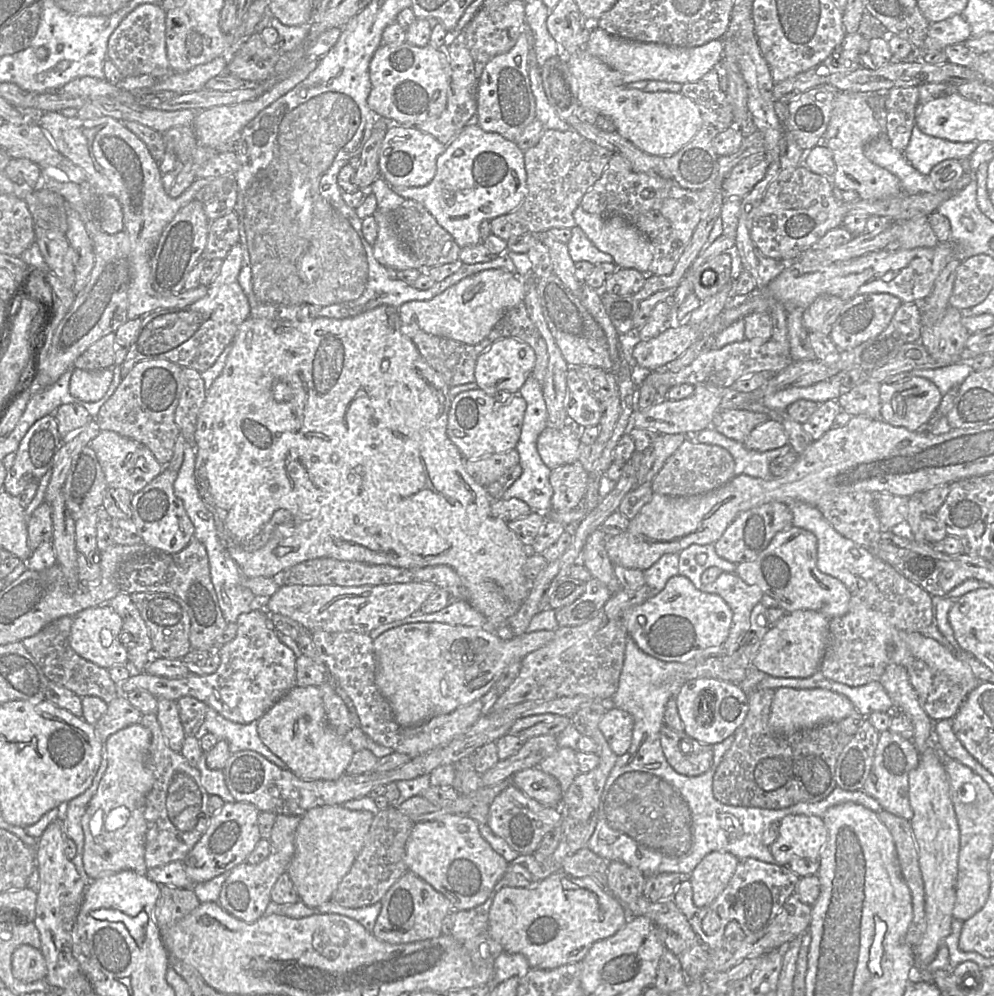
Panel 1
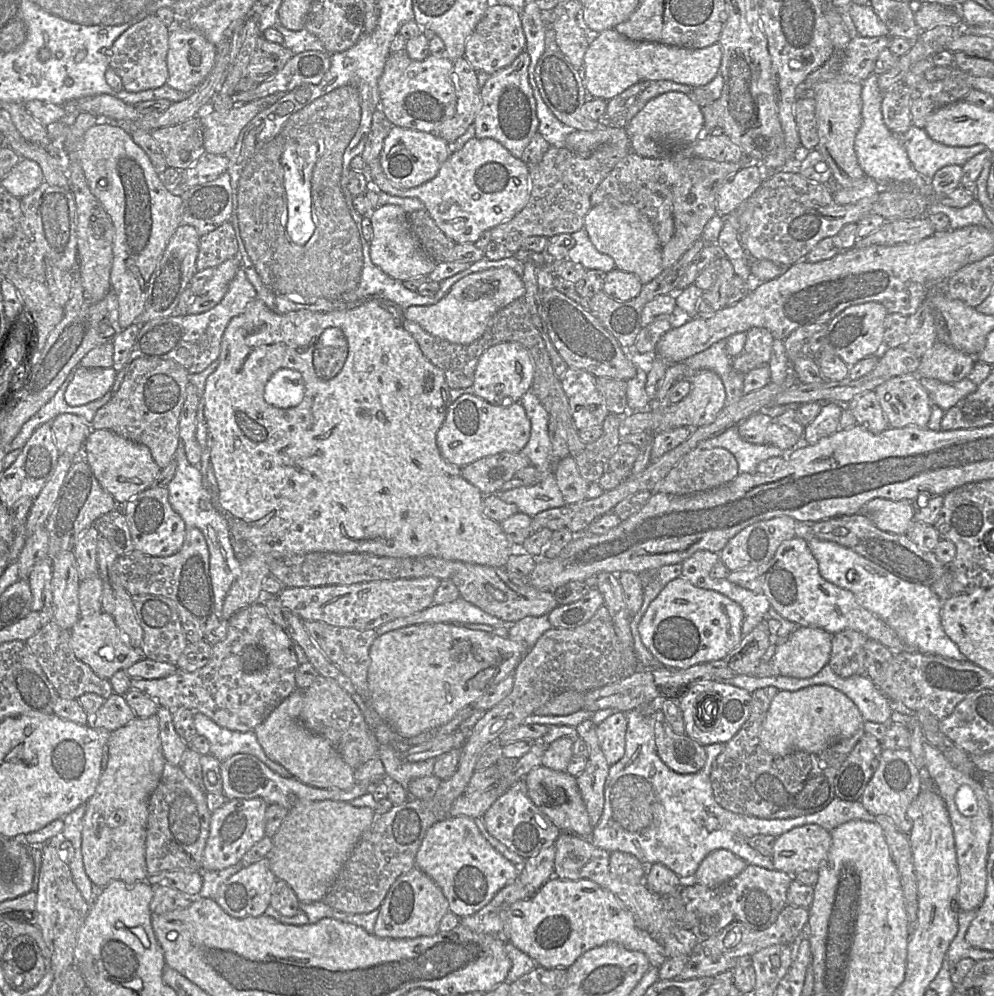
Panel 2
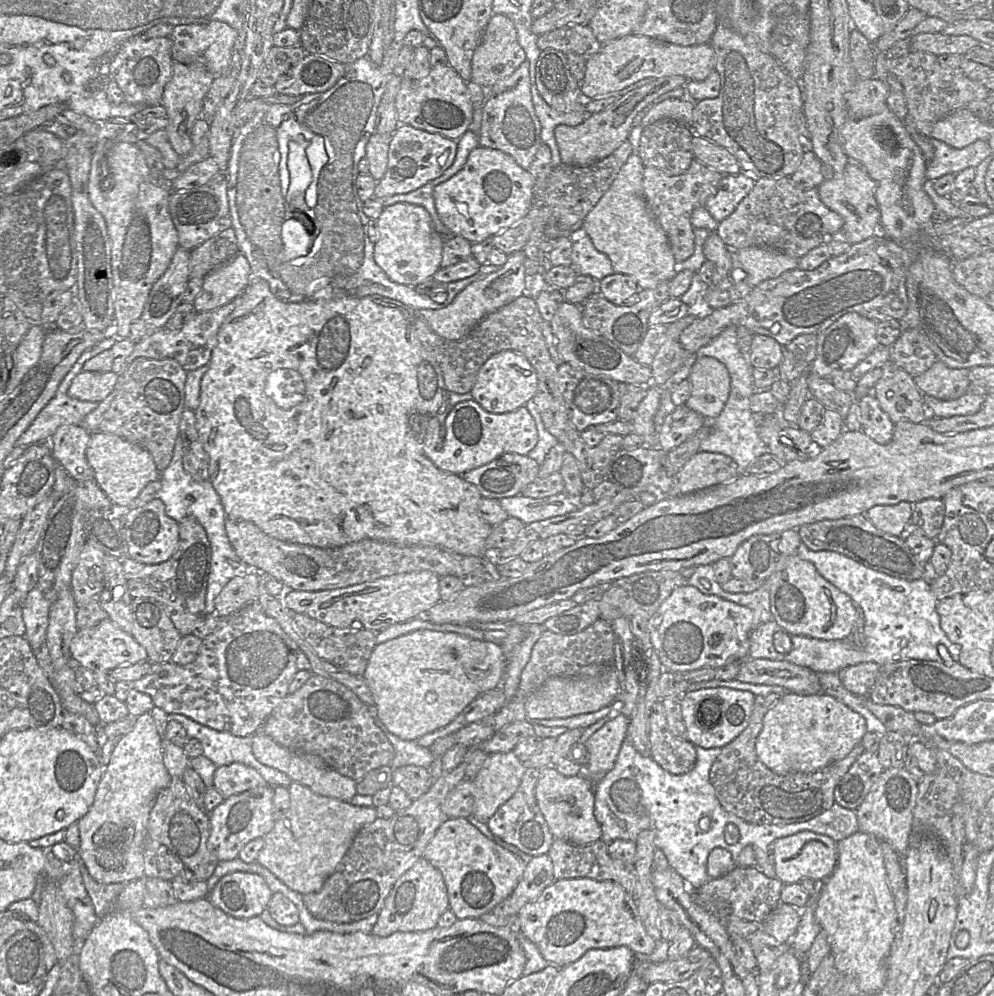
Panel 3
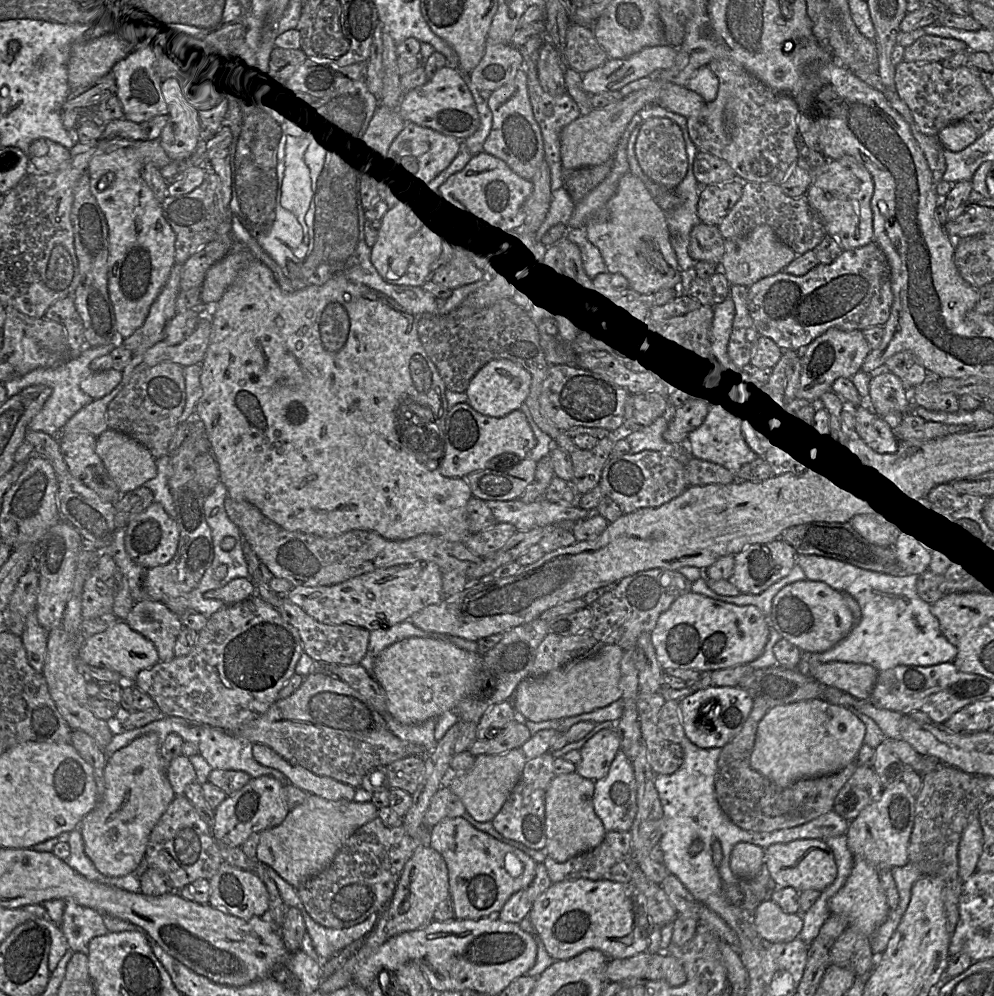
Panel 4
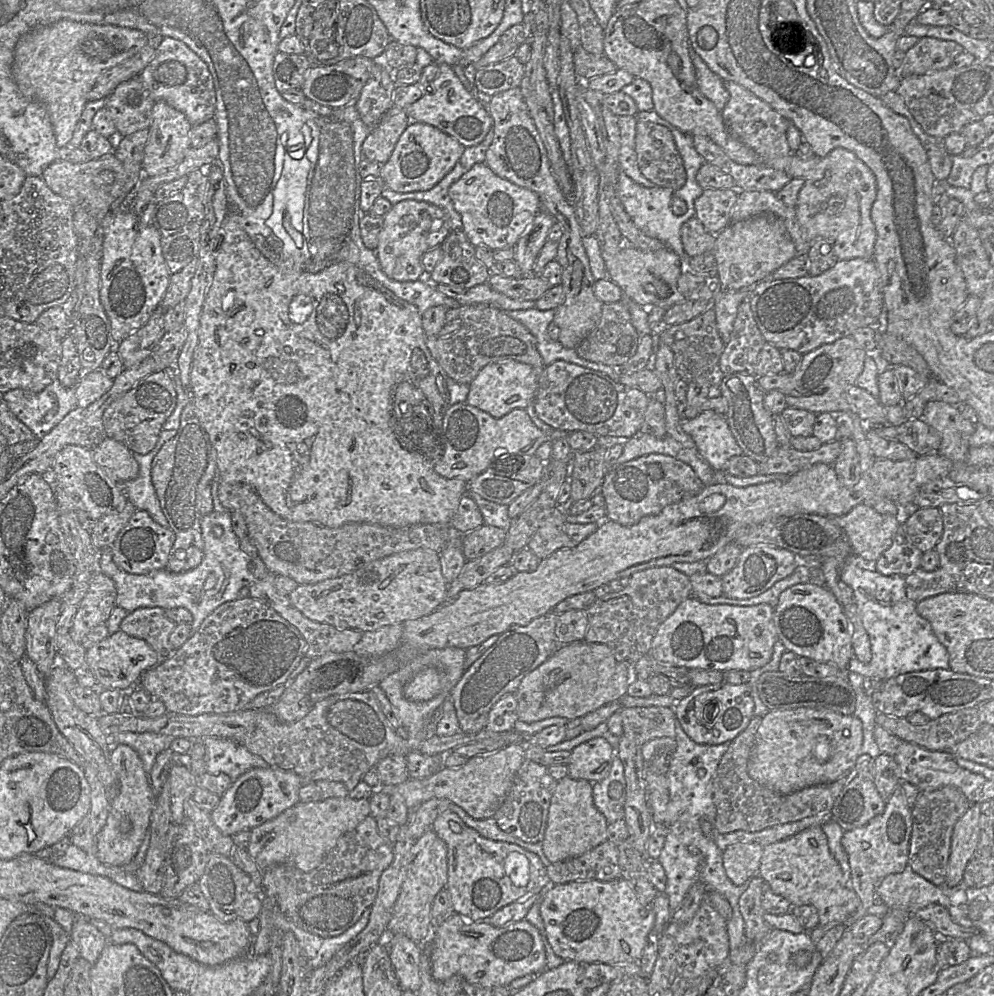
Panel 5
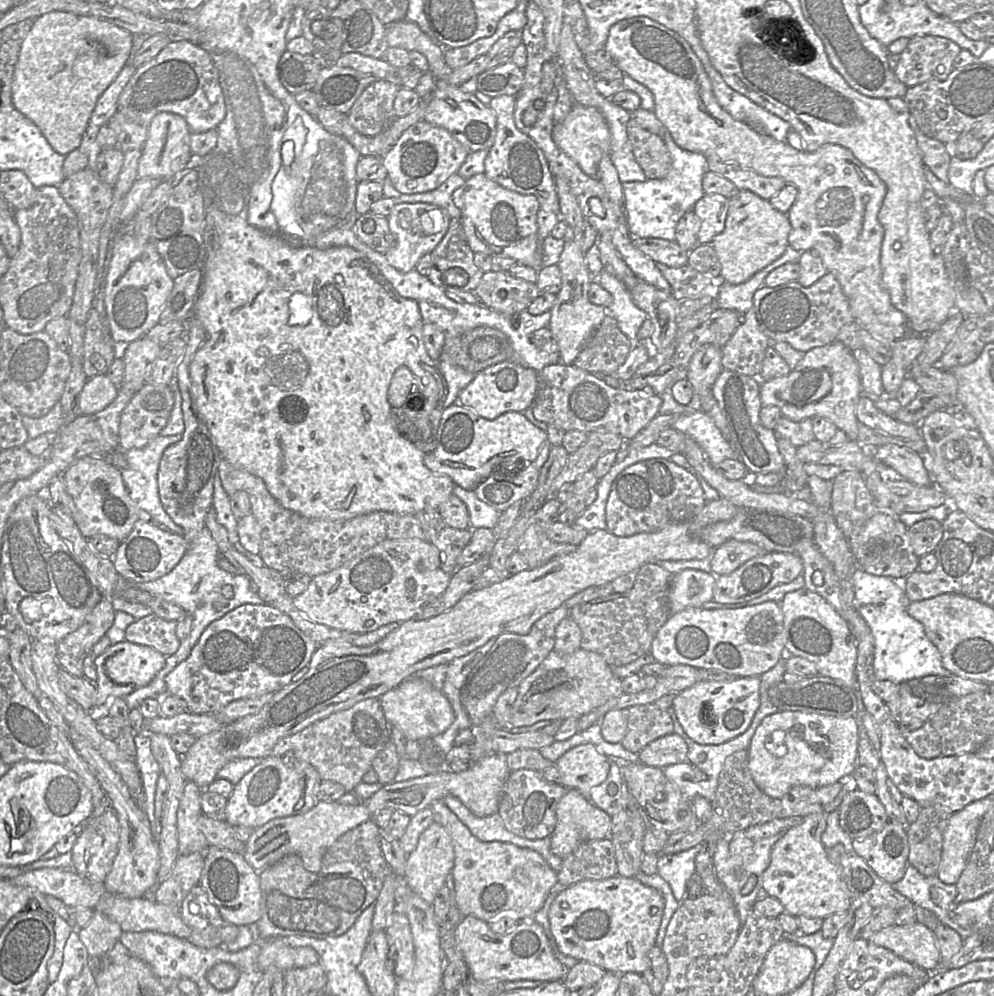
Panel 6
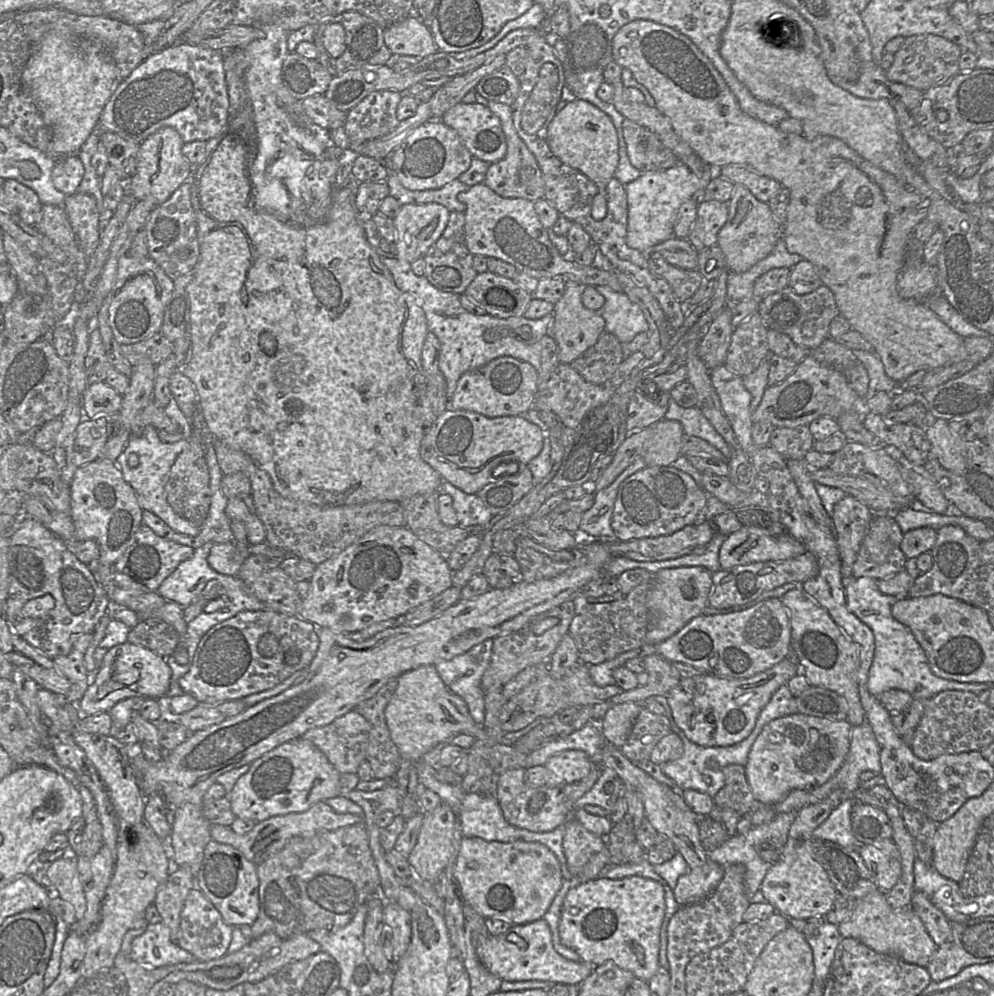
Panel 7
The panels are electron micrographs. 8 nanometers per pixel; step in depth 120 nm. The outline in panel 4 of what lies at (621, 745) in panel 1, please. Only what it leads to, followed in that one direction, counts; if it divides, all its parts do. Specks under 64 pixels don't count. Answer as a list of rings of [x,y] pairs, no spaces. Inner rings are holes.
[[[600,730],[580,749],[581,762],[576,765],[576,772],[593,781],[604,778],[619,750],[620,738],[616,730]]]

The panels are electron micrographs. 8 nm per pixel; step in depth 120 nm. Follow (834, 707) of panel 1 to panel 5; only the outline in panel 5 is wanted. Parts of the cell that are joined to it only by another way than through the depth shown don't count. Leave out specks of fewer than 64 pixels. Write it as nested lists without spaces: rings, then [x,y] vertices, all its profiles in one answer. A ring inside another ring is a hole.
[[[769,710],[757,728],[747,772],[760,785],[782,795],[834,782],[850,771],[861,754],[862,722],[830,710]]]

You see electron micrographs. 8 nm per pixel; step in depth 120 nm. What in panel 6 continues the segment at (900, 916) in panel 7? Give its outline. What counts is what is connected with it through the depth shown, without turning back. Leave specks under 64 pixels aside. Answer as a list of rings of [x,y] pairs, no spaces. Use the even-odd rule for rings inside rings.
[[[919,922],[905,926],[894,924],[878,932],[861,934],[860,937],[891,950],[927,972],[936,971],[941,960],[934,932]]]

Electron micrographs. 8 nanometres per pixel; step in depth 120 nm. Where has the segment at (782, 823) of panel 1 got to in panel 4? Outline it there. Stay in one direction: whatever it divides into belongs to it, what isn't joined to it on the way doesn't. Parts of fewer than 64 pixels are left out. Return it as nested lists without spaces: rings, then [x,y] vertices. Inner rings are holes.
[[[795,839],[787,843],[774,843],[764,850],[763,863],[778,887],[793,887],[799,892],[805,890],[823,891],[837,876],[837,866],[831,848],[822,839]]]

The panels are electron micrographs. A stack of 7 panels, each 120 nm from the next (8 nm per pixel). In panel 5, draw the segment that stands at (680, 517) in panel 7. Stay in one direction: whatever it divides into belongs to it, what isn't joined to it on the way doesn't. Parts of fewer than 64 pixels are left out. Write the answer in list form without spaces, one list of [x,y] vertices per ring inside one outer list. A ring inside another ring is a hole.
[[[652,453],[615,464],[603,479],[601,490],[606,501],[606,518],[623,526],[660,513],[666,506],[698,494],[704,485],[693,469],[669,455]]]

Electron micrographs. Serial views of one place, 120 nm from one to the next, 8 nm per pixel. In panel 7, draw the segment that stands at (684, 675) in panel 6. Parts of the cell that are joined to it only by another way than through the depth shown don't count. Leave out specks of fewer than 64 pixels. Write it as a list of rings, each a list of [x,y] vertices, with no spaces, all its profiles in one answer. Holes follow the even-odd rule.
[[[648,655],[642,660],[645,664],[646,672],[649,675],[647,685],[639,685],[636,689],[623,691],[607,700],[610,701],[612,705],[624,702],[643,703],[645,700],[653,696],[666,696],[667,693],[682,679],[672,663],[660,655]]]

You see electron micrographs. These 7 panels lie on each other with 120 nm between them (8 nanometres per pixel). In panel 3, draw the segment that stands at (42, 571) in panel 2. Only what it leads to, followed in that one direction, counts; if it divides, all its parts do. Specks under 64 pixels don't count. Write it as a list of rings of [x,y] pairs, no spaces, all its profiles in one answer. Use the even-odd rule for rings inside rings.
[[[38,586],[26,595],[23,602],[22,616],[26,627],[24,637],[33,652],[46,643],[50,606],[51,603],[44,597]]]

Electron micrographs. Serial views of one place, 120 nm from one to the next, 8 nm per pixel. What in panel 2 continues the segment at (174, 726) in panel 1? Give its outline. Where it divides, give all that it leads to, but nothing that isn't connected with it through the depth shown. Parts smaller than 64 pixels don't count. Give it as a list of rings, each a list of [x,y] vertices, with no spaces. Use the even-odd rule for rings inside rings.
[[[159,707],[156,713],[159,721],[160,741],[163,756],[166,762],[180,766],[181,759],[189,745],[177,734],[173,721],[172,712],[165,707]]]

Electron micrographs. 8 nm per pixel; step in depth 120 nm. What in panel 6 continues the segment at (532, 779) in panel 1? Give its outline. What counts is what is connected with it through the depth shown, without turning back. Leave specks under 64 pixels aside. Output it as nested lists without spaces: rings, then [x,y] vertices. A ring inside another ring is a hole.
[[[568,789],[556,806],[556,825],[550,835],[551,851],[565,859],[586,841],[608,838],[610,829],[611,817],[606,812],[588,802],[579,791]]]

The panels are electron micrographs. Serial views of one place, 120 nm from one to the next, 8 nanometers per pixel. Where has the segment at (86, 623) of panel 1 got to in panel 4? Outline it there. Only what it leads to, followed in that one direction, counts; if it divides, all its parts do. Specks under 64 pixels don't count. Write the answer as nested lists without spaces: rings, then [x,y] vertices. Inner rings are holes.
[[[117,620],[105,631],[83,639],[79,657],[91,666],[115,671],[121,675],[124,683],[133,684],[141,670],[151,668],[160,661],[155,645],[140,633],[132,630],[124,620]]]

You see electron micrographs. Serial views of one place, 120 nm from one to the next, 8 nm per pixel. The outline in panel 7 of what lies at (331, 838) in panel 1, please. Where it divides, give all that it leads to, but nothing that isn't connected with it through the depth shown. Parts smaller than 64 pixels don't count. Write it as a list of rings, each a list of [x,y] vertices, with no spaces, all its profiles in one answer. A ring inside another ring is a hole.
[[[320,801],[302,813],[273,816],[266,820],[256,822],[254,828],[244,835],[235,833],[230,826],[219,824],[211,824],[210,834],[213,840],[218,843],[231,845],[239,850],[247,860],[258,866],[267,858],[282,850],[292,837],[312,837],[319,831],[333,831],[360,823],[364,823],[362,817],[355,814],[336,813],[324,801]]]

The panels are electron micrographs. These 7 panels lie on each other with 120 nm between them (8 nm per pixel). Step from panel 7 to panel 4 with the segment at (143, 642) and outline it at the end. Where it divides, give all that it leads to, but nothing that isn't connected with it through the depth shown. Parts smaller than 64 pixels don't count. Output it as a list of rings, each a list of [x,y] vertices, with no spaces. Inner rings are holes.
[[[140,599],[124,621],[155,645],[161,662],[175,657],[174,646],[183,624],[164,603]]]

